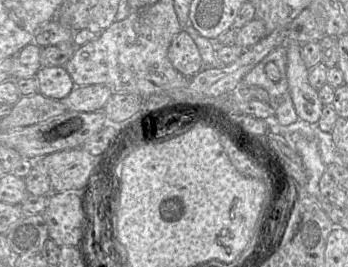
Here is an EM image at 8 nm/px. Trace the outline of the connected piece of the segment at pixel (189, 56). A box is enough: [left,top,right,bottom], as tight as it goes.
[168,30,203,79]

